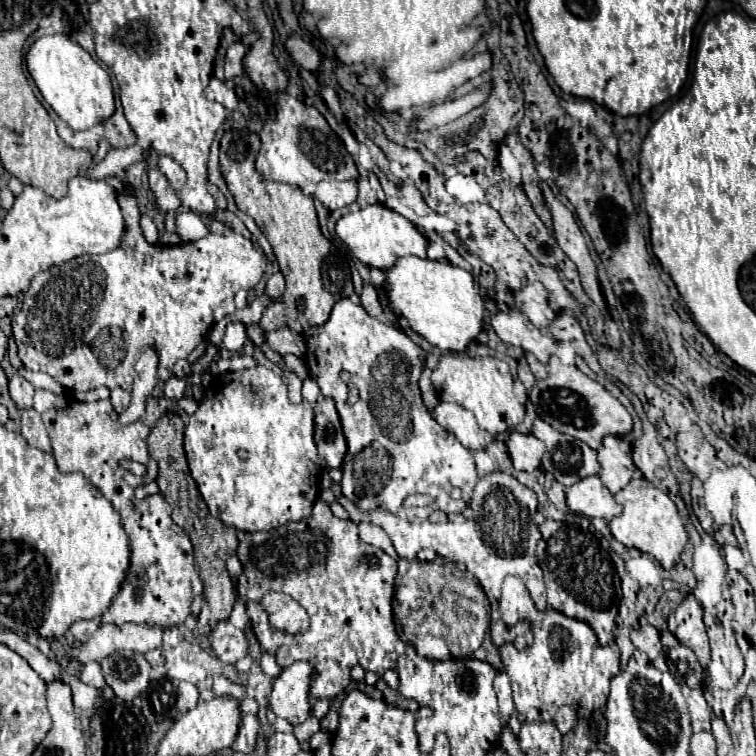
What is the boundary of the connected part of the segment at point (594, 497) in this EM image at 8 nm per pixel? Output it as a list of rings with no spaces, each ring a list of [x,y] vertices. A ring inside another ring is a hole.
[[[597,475],[585,477],[567,489],[567,507],[573,513],[585,517],[601,517],[605,521],[619,515],[621,507],[615,503],[611,491],[601,483]]]

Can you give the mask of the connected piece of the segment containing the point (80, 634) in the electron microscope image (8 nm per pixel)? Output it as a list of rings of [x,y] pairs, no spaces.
[[[89,619],[89,621],[77,621],[77,623],[73,623],[71,625],[71,633],[75,635],[75,639],[77,641],[87,641],[95,631],[97,631],[97,627],[101,625],[101,621],[99,619]]]

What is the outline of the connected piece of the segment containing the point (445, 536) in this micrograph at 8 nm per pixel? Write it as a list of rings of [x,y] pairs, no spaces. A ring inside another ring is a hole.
[[[503,471],[497,473],[489,473],[485,477],[481,477],[475,485],[475,491],[471,495],[471,509],[473,509],[473,517],[463,521],[463,523],[431,523],[431,521],[423,521],[421,525],[417,523],[409,523],[389,511],[371,511],[371,513],[361,513],[347,497],[339,497],[337,499],[343,509],[349,513],[351,521],[359,519],[359,521],[367,521],[367,523],[375,523],[379,525],[389,539],[393,541],[393,547],[397,551],[397,555],[401,559],[415,559],[415,555],[429,547],[433,549],[437,555],[447,557],[449,561],[455,561],[457,565],[465,565],[469,569],[469,573],[473,573],[487,599],[491,605],[491,639],[495,645],[503,645],[503,643],[519,643],[519,649],[531,645],[531,631],[527,623],[519,623],[511,629],[507,629],[501,619],[499,619],[499,611],[497,611],[497,599],[499,599],[499,587],[503,583],[503,579],[507,575],[519,575],[531,597],[535,599],[535,605],[539,609],[545,609],[547,605],[547,587],[543,583],[543,571],[537,563],[535,557],[535,547],[541,539],[541,533],[537,529],[537,525],[531,519],[531,511],[529,511],[529,503],[535,501],[533,499],[533,491],[527,489],[525,485],[521,485],[513,475],[507,475]]]

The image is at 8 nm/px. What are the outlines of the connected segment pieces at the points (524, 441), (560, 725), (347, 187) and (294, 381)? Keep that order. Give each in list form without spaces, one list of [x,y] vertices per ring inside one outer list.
[[[513,431],[509,441],[507,441],[507,449],[509,449],[509,457],[513,461],[513,467],[517,471],[535,471],[541,465],[541,455],[545,451],[543,441],[535,439],[535,435],[527,433],[519,433]]]
[[[561,707],[561,709],[557,711],[553,723],[555,723],[555,727],[559,729],[559,733],[565,735],[565,733],[569,733],[569,731],[575,727],[577,715],[575,715],[575,711],[573,711],[571,707]]]
[[[321,181],[317,185],[315,199],[319,199],[329,211],[351,205],[357,199],[357,181]]]
[[[287,371],[287,377],[289,377],[289,399],[293,403],[299,403],[301,401],[301,379],[289,371]]]

